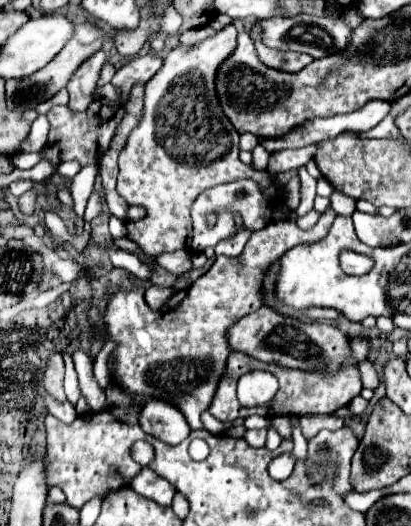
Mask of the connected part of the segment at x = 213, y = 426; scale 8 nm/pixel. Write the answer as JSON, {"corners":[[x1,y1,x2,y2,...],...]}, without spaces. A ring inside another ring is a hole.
{"corners":[[209,411,203,413,201,421,203,421,203,425,205,425,205,429,207,429,209,433,213,433,213,435,223,435,223,433,225,433,225,425,223,425,221,421,217,421,215,417,211,417]]}

